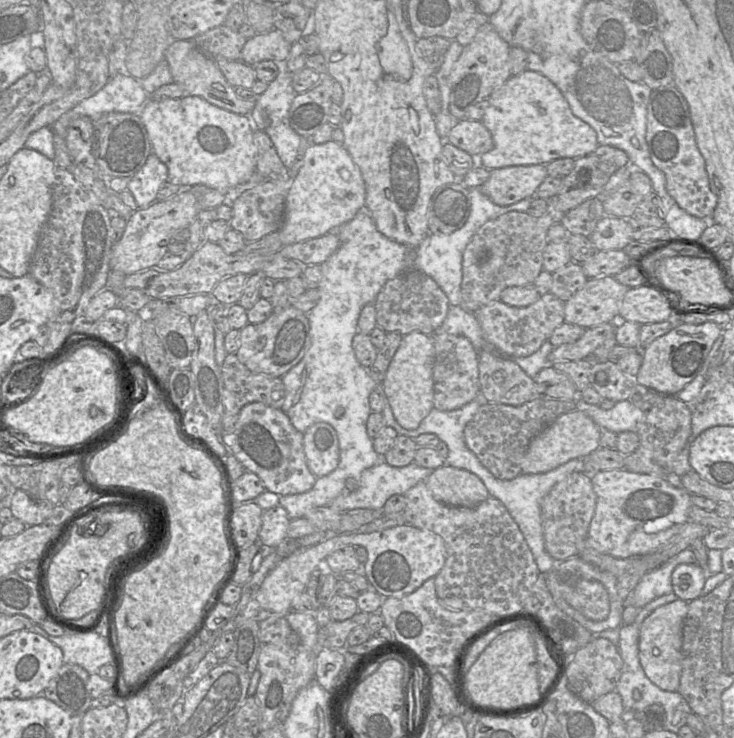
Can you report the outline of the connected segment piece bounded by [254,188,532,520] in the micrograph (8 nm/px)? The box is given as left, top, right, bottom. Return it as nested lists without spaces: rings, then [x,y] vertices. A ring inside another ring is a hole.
[[[470,188],[470,214],[463,227],[451,234],[429,234],[417,248],[410,248],[399,244],[380,233],[374,220],[366,207],[362,207],[350,221],[333,228],[328,233],[336,234],[339,238],[339,247],[321,266],[322,279],[318,286],[320,300],[309,312],[305,313],[310,324],[310,347],[304,357],[292,367],[282,381],[286,390],[286,397],[282,411],[289,417],[295,429],[304,433],[315,423],[325,422],[336,431],[339,441],[339,464],[330,474],[317,477],[313,488],[307,492],[294,495],[279,496],[265,490],[254,502],[264,511],[281,505],[289,515],[290,520],[303,518],[305,513],[313,507],[330,506],[336,512],[345,512],[353,509],[371,509],[381,511],[386,501],[393,495],[404,495],[409,489],[420,481],[425,481],[434,469],[425,468],[412,462],[404,467],[388,465],[382,456],[373,448],[373,439],[367,434],[367,420],[371,414],[369,397],[376,390],[383,401],[382,415],[386,425],[393,427],[392,418],[395,418],[382,384],[377,384],[369,375],[368,370],[357,360],[353,350],[353,338],[358,333],[358,319],[362,308],[367,304],[374,304],[376,297],[388,280],[409,270],[419,270],[431,277],[446,294],[451,306],[460,306],[462,302],[462,262],[466,246],[478,229],[490,220],[511,211],[526,212],[530,207],[532,198],[525,198],[509,206],[496,205],[489,197],[484,195],[480,188]],[[347,478],[359,478],[359,488],[350,494],[342,494]]]

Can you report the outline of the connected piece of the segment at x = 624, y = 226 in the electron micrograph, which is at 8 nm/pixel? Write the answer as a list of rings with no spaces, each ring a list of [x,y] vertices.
[[[605,215],[588,237],[597,251],[622,250],[632,241],[628,221],[624,218]]]

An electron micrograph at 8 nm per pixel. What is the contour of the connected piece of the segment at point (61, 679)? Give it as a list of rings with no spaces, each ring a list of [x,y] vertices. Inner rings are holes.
[[[63,664],[49,682],[42,695],[67,711],[70,715],[84,714],[92,698],[88,693],[90,674],[76,664]]]

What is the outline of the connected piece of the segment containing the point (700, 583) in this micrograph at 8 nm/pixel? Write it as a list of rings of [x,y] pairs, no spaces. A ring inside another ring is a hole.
[[[697,563],[679,564],[672,573],[673,593],[686,602],[694,600],[701,596],[707,576],[707,571]]]

